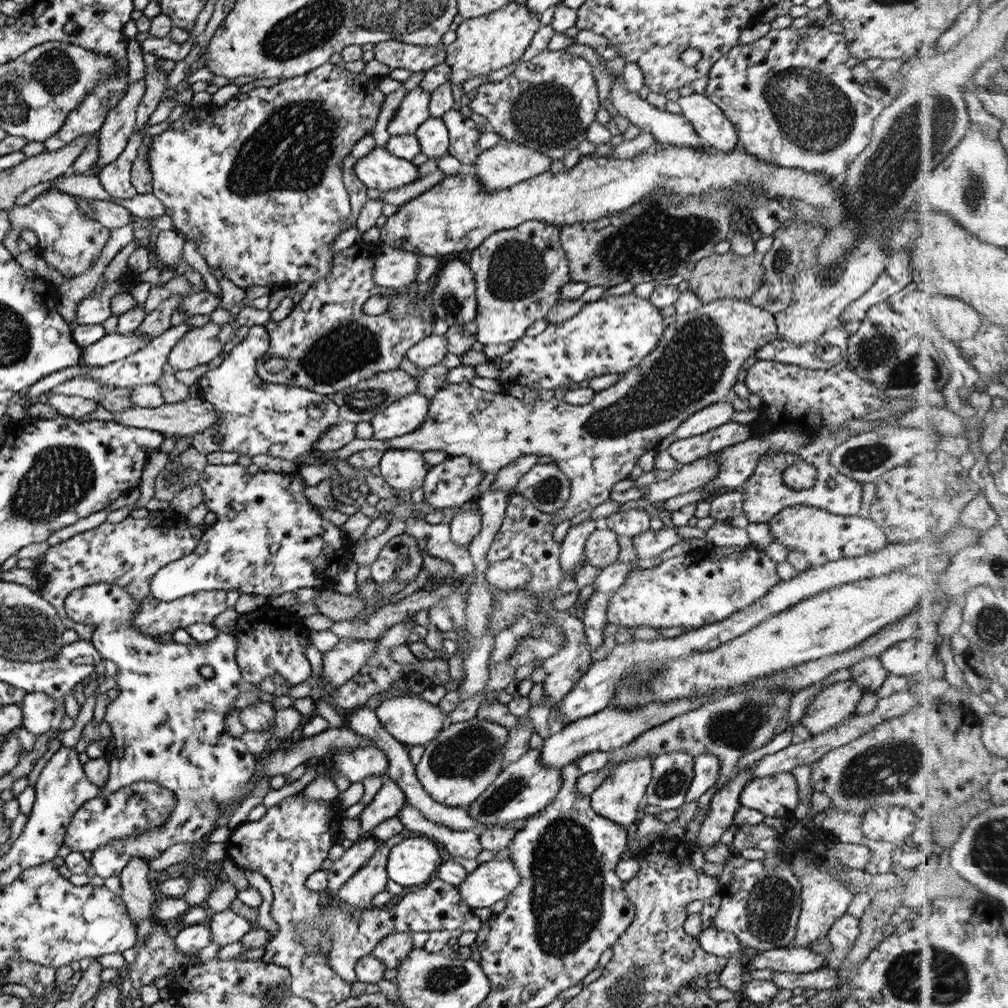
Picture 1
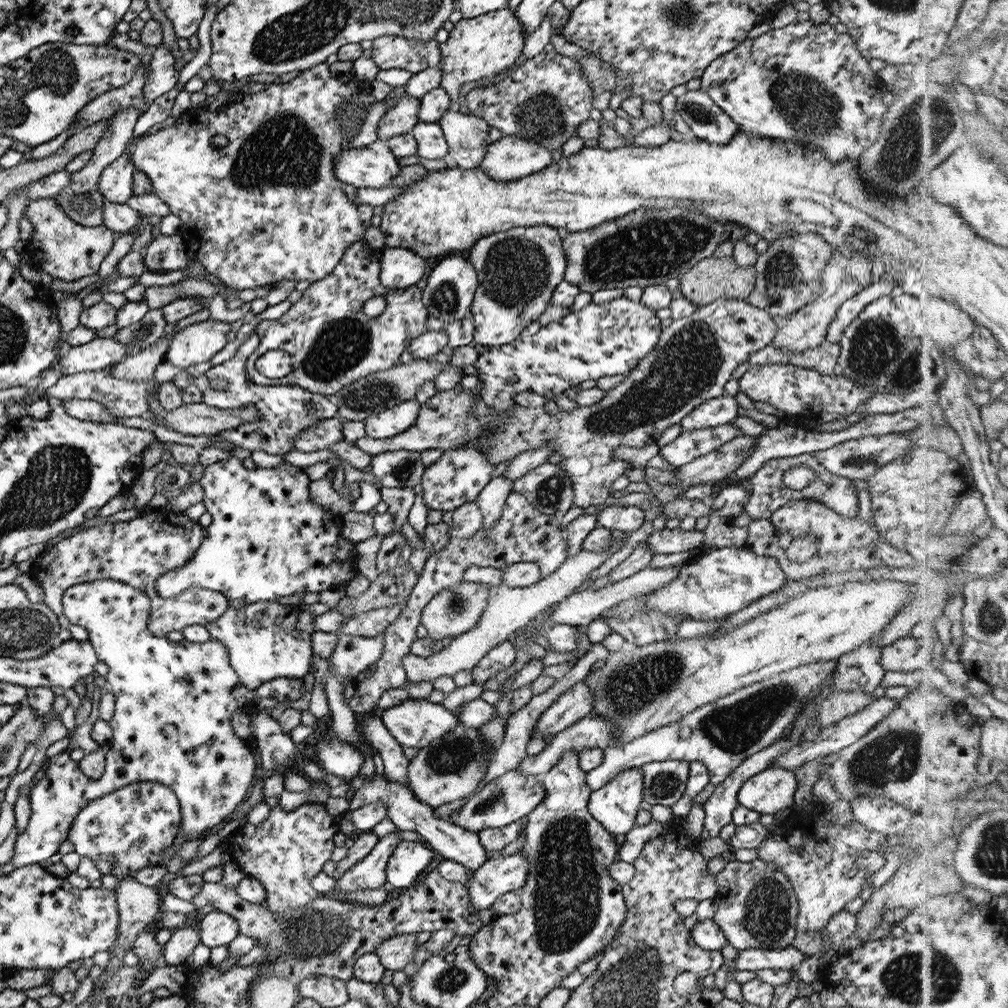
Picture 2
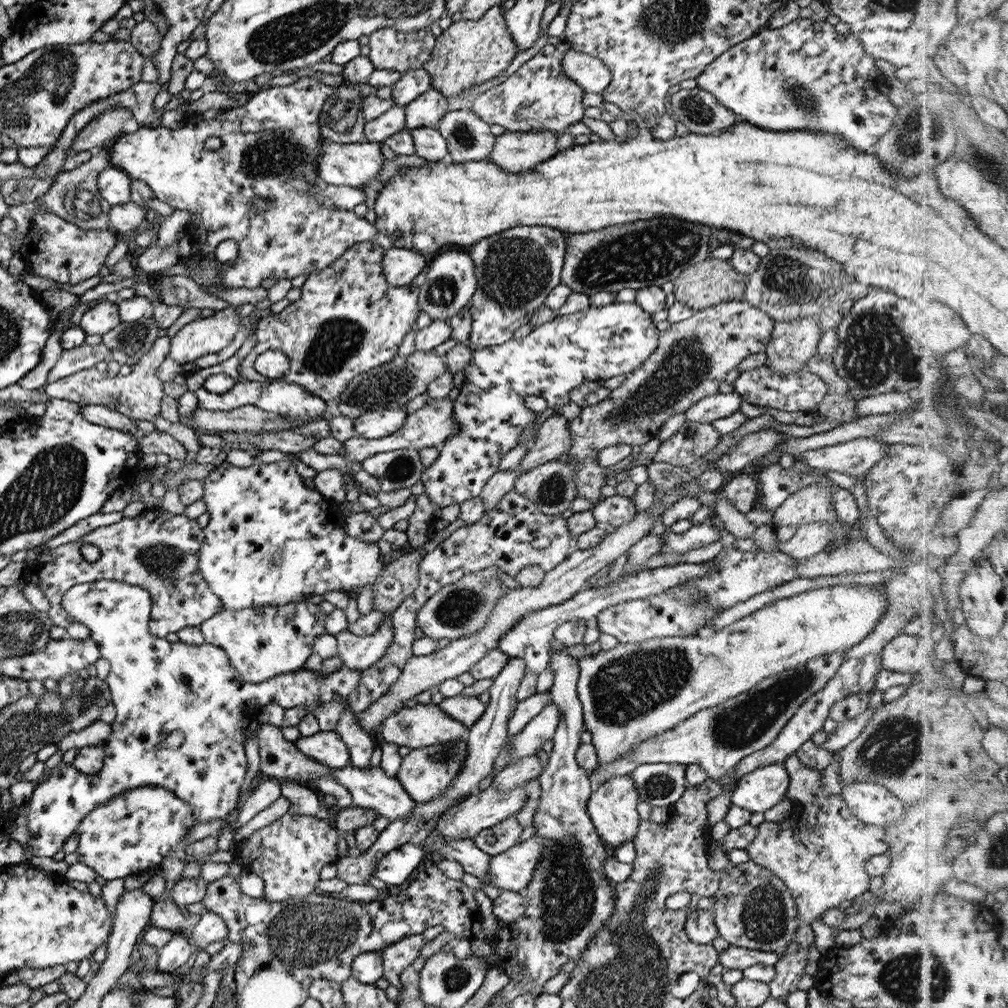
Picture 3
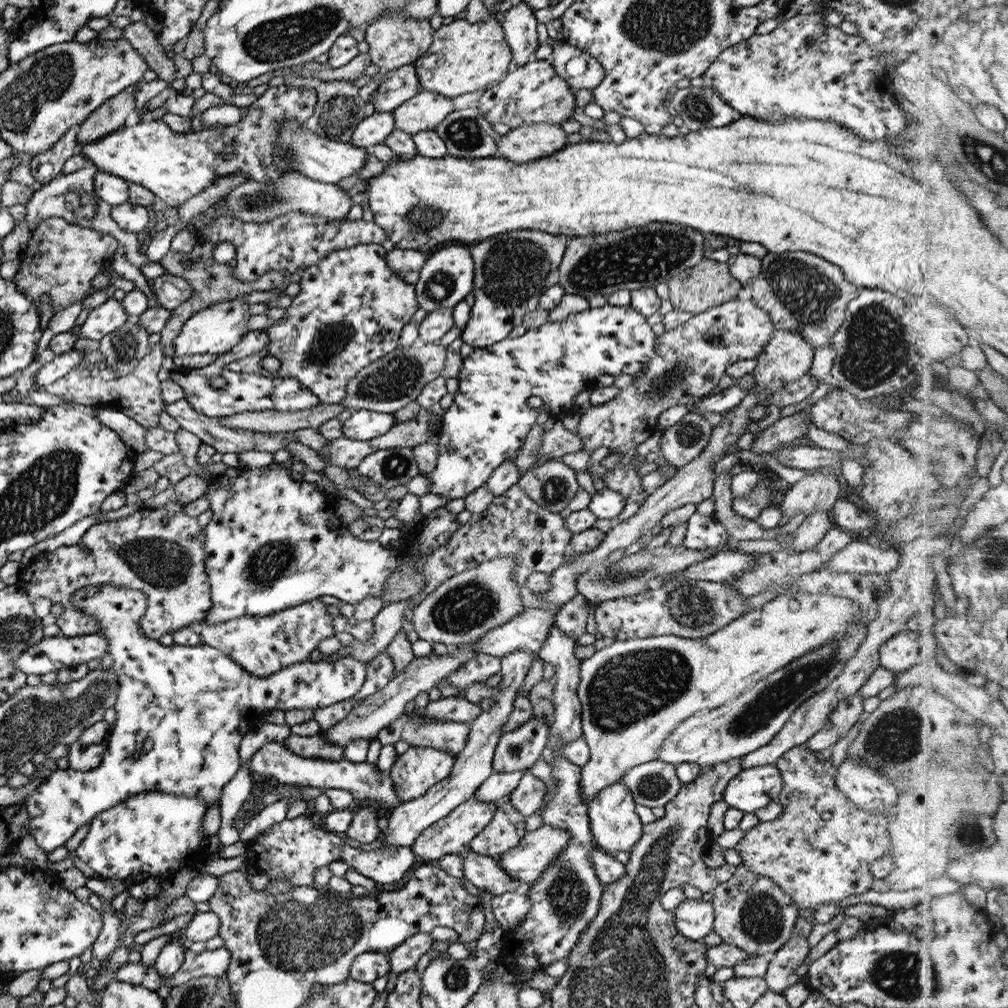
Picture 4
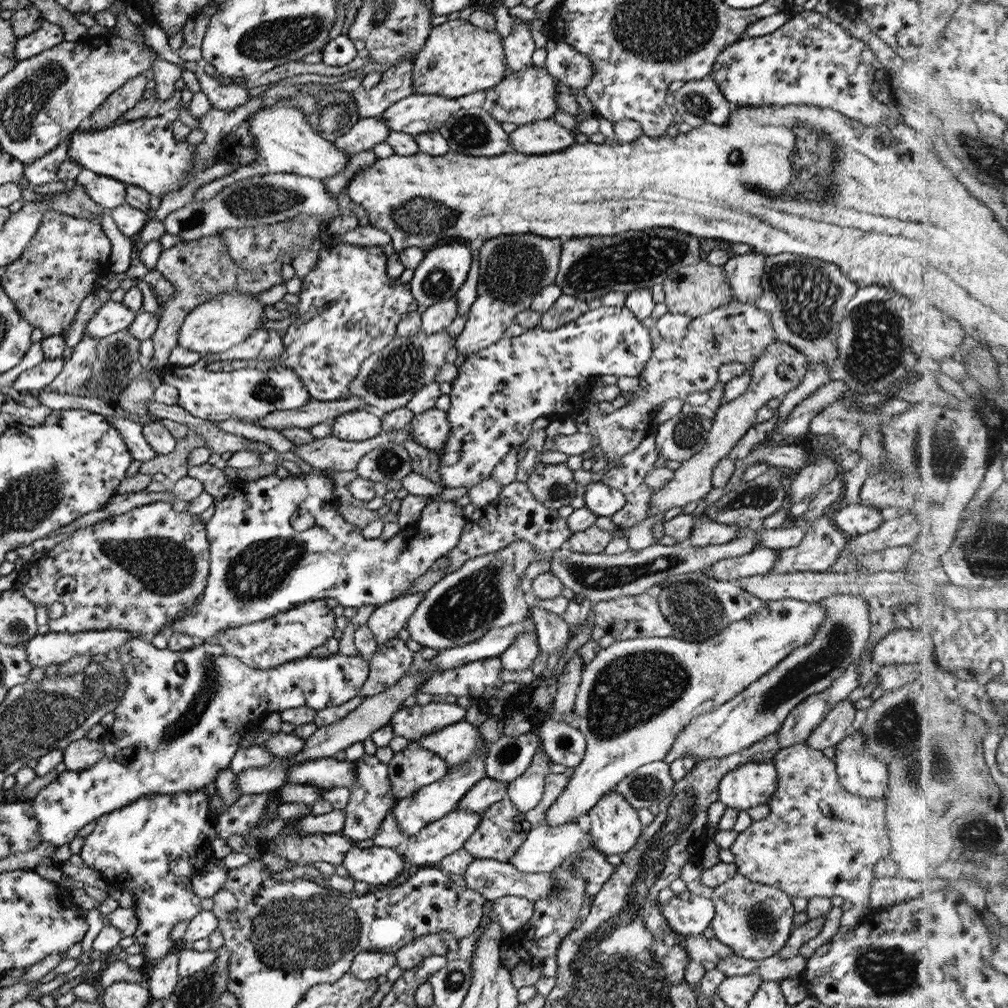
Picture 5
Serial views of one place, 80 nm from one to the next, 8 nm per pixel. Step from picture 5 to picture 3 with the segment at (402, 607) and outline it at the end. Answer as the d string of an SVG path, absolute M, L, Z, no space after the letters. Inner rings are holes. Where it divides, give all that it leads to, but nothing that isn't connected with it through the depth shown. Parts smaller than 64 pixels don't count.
M387 611L379 630L369 636L355 636L347 630L333 636L337 643L335 653L339 656L342 665L351 670L362 671L383 656L393 636L391 634L391 614L391 611Z

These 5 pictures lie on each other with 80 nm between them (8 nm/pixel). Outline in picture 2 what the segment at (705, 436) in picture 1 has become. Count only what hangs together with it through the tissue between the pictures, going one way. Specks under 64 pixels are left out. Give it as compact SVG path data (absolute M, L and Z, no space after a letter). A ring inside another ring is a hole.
M729 423L711 428L681 431L673 441L659 447L658 454L665 462L679 467L738 436L741 436L741 432L738 429L733 429Z

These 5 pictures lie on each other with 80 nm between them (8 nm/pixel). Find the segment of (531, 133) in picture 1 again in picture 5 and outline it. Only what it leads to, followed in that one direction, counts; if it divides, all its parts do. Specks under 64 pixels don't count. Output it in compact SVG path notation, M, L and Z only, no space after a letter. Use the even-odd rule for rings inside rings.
M529 66L521 71L505 75L493 88L485 91L485 99L482 110L491 115L493 120L501 122L512 122L516 125L524 125L552 118L554 112L559 109L555 104L553 95L555 91L555 79L545 73L543 66Z

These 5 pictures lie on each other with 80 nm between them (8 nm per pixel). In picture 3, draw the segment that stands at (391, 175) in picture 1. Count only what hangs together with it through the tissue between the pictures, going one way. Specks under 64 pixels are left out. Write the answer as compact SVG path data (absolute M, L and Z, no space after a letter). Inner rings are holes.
M326 142L321 146L316 162L316 178L333 186L359 188L380 171L385 160L379 150L380 144L335 144Z

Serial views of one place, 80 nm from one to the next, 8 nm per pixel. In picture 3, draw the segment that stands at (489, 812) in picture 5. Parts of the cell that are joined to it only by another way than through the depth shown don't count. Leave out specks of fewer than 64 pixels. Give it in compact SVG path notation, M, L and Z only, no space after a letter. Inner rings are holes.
M509 815L491 828L480 830L473 838L473 844L490 857L511 848L522 831L515 816Z

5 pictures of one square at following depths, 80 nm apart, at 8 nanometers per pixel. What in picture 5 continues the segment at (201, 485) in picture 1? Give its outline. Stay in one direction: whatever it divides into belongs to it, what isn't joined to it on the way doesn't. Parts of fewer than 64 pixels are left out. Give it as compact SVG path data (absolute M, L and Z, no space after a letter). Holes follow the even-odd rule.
M314 471L309 474L302 474L302 476L288 476L284 478L278 478L275 477L273 474L265 476L265 477L260 477L257 478L257 480L249 483L243 483L243 488L241 490L232 490L229 492L229 494L222 496L221 499L212 499L212 505L214 512L211 514L211 518L207 520L207 522L204 523L204 528L205 528L205 534L206 538L208 541L208 575L206 578L206 583L205 586L203 587L202 590L202 595L200 596L199 600L194 604L193 610L191 612L187 612L187 614L183 614L179 620L175 620L173 624L169 624L169 626L165 626L165 628L159 628L159 633L156 634L161 634L166 637L169 635L177 635L177 633L183 633L185 636L189 636L191 638L201 638L204 642L206 642L209 638L212 638L212 636L217 635L217 633L221 633L221 631L225 631L225 629L231 629L235 628L237 626L241 626L243 624L251 624L255 623L259 620L264 620L267 618L270 618L271 616L276 616L279 612L286 612L287 610L290 610L291 608L294 608L295 606L304 603L305 601L312 601L312 600L319 600L323 598L335 598L337 601L337 604L340 604L342 607L352 607L355 609L358 609L360 606L363 606L363 604L374 604L375 607L382 606L382 604L389 603L392 601L394 598L397 598L399 595L403 595L404 592L410 587L410 584L418 577L421 575L424 575L425 572L429 570L429 568L432 566L432 563L435 560L438 560L440 557L443 557L449 553L457 545L457 541L459 541L459 537L461 537L462 534L462 529L465 523L466 518L463 517L463 510L459 506L455 506L452 501L450 502L431 502L431 504L426 504L426 506L422 509L422 512L420 514L420 518L418 519L416 525L410 526L409 528L403 528L399 531L397 531L397 534L395 536L391 536L389 540L381 540L381 538L375 538L375 540L365 540L363 536L360 534L359 528L352 526L351 524L348 524L337 514L337 502L332 502L333 498L335 498L334 493L334 488L333 488L333 482L331 482L331 477L325 476L325 474L321 474L318 471Z

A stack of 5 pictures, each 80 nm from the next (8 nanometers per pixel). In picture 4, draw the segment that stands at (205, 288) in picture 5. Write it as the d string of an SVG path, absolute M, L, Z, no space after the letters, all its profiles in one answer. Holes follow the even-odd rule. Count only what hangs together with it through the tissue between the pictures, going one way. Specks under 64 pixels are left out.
M209 241L195 242L193 248L189 252L175 252L167 251L165 256L159 260L159 266L165 269L165 273L171 276L182 278L191 286L191 296L185 301L182 301L179 306L170 310L168 319L164 322L162 329L159 332L159 342L163 349L163 356L172 357L174 338L179 334L183 323L194 313L200 311L202 308L207 308L213 303L218 303L227 299L238 298L242 294L249 294L255 291L273 291L281 285L283 277L275 270L269 270L262 276L259 276L255 282L247 284L241 282L237 278L233 278L231 273L233 269L230 263L219 263L213 259L211 252L213 252L214 244Z

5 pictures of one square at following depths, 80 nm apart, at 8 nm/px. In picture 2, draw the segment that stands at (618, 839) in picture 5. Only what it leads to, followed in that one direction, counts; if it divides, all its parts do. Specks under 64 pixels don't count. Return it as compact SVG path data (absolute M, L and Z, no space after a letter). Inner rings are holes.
M633 767L621 773L618 773L609 782L605 783L601 788L594 790L589 795L586 809L589 814L609 833L621 839L627 834L637 823L639 809L637 805L642 800L643 773L641 767Z

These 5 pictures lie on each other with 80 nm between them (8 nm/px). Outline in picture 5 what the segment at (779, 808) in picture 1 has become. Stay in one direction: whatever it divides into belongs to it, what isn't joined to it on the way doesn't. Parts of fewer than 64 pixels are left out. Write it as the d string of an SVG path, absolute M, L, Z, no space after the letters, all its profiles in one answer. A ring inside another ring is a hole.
M770 761L745 762L729 770L717 783L717 800L726 807L747 811L757 804L765 804L777 782L775 768Z

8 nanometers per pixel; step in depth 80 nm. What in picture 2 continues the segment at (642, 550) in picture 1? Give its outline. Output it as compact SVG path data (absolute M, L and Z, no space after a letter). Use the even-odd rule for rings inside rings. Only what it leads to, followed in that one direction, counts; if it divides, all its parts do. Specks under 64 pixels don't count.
M671 528L668 530L654 530L649 537L641 544L651 550L652 555L672 554L682 551L692 551L704 545L705 536L701 530L689 530L683 532L679 529Z

